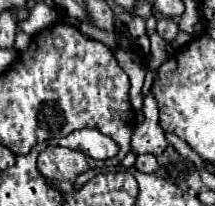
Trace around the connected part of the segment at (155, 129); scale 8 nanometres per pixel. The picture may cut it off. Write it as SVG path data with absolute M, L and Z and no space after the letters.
M146 95L142 113L144 113L144 121L138 123L132 131L132 141L130 141L132 153L158 155L168 147L168 141L164 137L162 127L158 125L158 107L156 107L156 101L152 99L152 95Z

